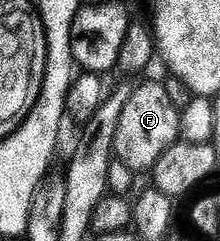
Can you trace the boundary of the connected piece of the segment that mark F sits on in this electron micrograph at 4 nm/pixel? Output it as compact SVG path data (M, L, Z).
M146 82L129 91L114 135L114 154L135 172L149 171L158 157L180 138L180 112L172 106L163 83Z

